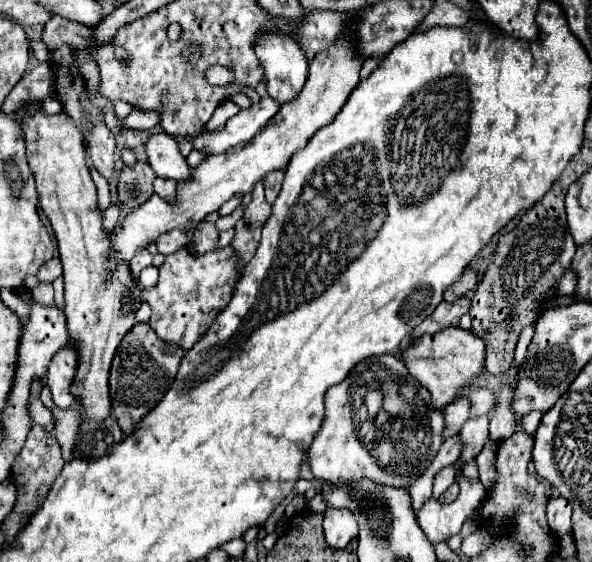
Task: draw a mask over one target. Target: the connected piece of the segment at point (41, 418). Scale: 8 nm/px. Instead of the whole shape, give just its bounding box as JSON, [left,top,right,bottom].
[29,379,55,431]

